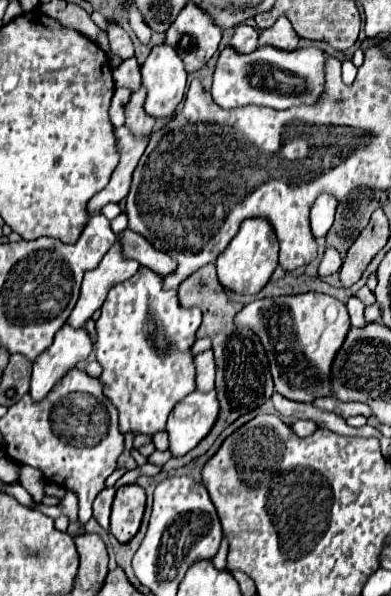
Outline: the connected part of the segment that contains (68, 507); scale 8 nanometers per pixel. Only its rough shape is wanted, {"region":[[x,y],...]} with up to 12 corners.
{"region":[[66,490],[56,506],[38,506],[44,514],[78,522],[78,496]]}

